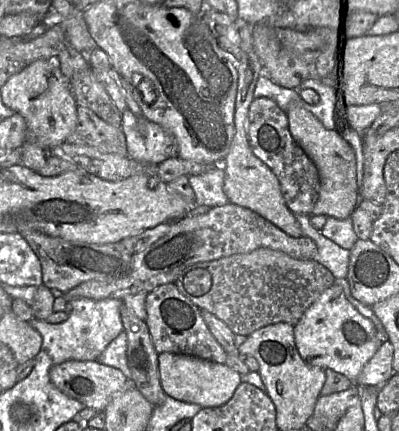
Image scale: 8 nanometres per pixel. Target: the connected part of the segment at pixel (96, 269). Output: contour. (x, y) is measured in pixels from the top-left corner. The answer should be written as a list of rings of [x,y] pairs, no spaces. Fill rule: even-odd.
[[[35,230],[20,234],[28,242],[41,263],[43,285],[49,289],[57,289],[63,294],[83,282],[97,280],[111,283],[128,277],[132,271],[132,255],[120,243],[73,242]]]

